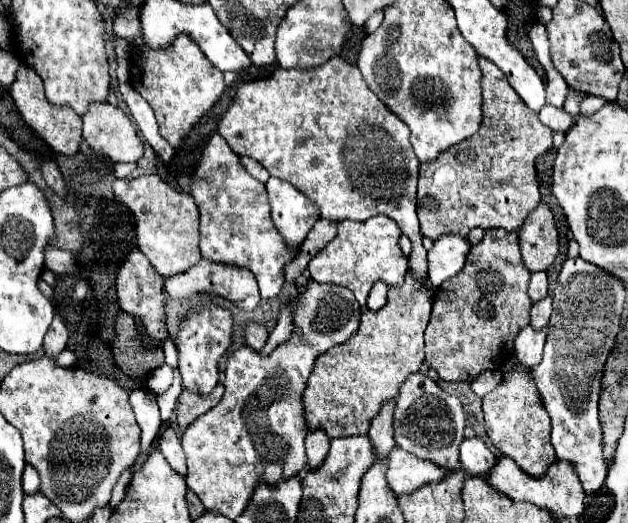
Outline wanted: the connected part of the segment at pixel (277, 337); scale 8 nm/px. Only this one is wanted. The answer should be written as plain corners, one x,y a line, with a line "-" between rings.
285,302
281,306
281,312
279,312
279,320
277,320
277,326
273,330
273,334
269,336
267,344
261,348
263,354
269,354
273,350
273,346
285,342
289,338
289,334
293,332
293,318
291,318
291,304

